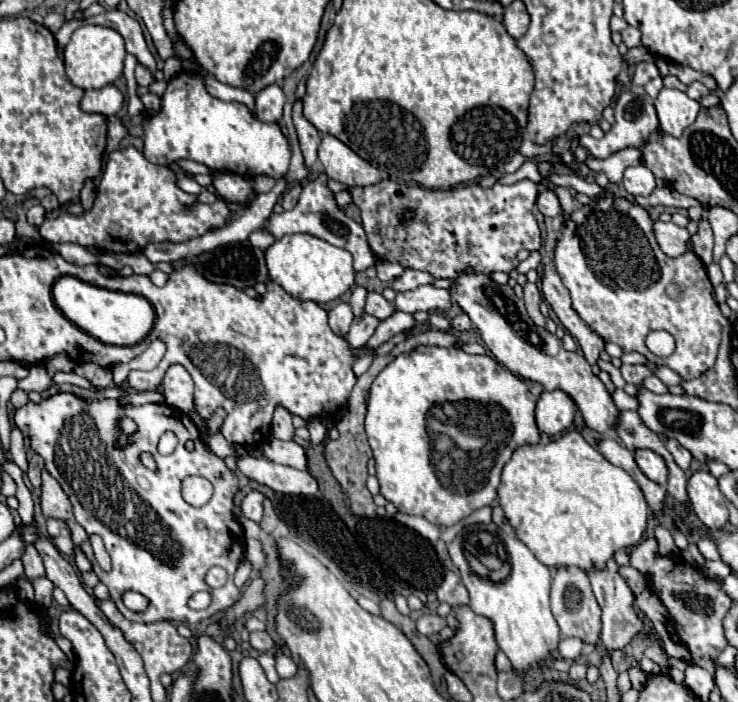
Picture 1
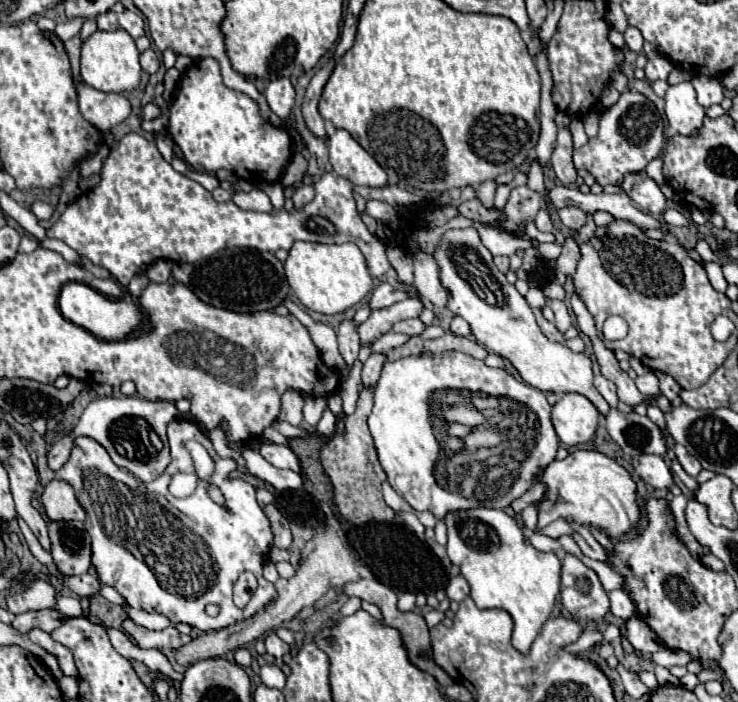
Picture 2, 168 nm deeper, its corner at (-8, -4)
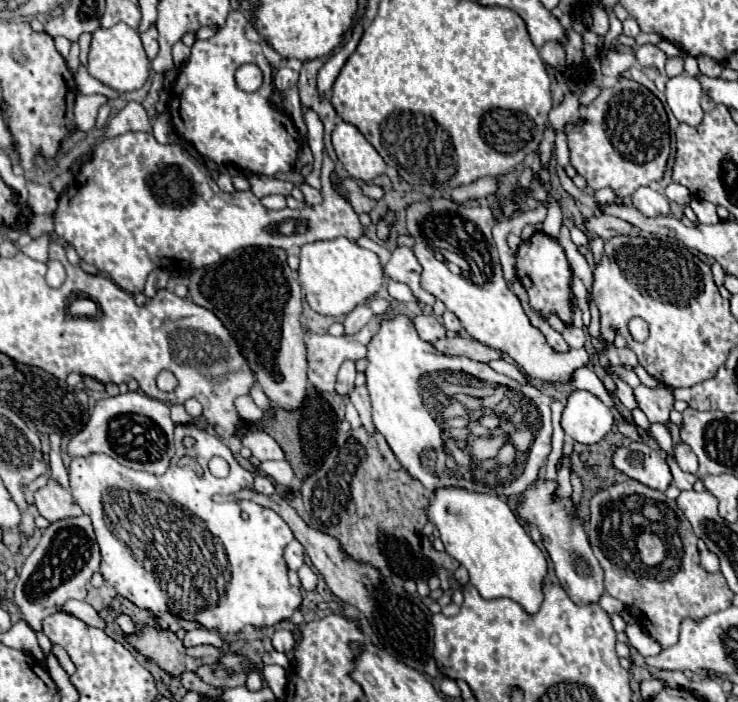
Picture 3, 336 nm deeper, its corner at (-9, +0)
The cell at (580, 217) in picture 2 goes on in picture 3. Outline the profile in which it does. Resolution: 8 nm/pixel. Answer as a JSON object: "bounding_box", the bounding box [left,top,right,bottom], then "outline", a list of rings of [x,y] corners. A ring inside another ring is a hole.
{"bounding_box":[584,213,632,241],"outline":[[[604,213],[602,215],[590,215],[590,217],[586,217],[584,227],[586,227],[586,231],[602,237],[604,241],[610,239],[612,235],[626,235],[632,229],[632,225],[628,221],[622,221],[618,217],[604,215]]]}

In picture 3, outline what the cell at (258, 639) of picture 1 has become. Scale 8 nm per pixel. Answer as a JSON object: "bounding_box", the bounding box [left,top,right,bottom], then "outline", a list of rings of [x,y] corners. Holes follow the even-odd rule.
{"bounding_box":[272,629,294,653],"outline":[[[278,629],[274,635],[272,635],[272,645],[276,651],[282,651],[282,653],[290,653],[294,649],[294,635],[286,629]]]}

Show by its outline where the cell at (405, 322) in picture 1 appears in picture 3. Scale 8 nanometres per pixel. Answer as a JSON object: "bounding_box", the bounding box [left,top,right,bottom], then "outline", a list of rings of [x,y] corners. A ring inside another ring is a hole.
{"bounding_box":[350,385,376,433],"outline":[[[362,385],[362,387],[356,387],[356,389],[352,391],[352,395],[350,395],[350,401],[352,401],[352,403],[354,403],[354,407],[358,409],[364,429],[366,429],[368,433],[374,433],[376,429],[374,429],[372,415],[370,415],[370,411],[372,411],[372,405],[370,405],[370,395],[368,395],[368,389],[366,389],[366,385]]]}

